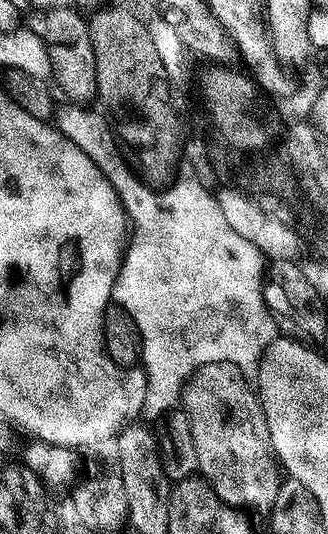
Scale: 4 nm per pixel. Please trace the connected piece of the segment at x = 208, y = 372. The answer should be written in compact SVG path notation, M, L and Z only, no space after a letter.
M211 363L197 370L181 390L180 404L191 423L191 435L195 439L195 455L200 476L210 489L215 491L219 500L234 511L241 509L273 508L275 495L283 480L277 456L273 453L271 431L267 431L267 419L263 415L261 399L254 386L245 382L246 374L236 365L229 363Z

